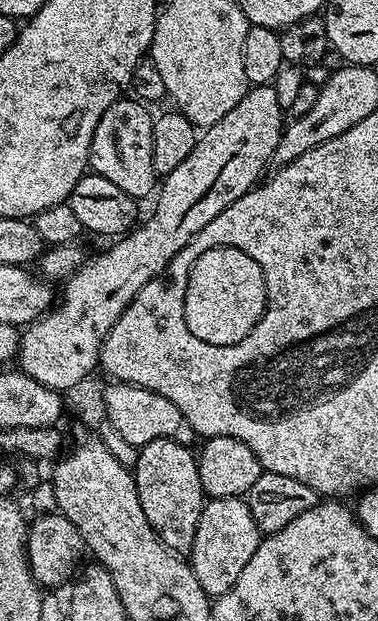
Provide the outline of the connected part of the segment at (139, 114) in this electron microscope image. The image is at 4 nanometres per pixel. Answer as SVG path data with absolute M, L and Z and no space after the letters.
M124 96L108 108L97 124L91 141L89 166L94 173L105 176L131 198L150 199L157 186L153 168L153 124L155 118L142 101Z

